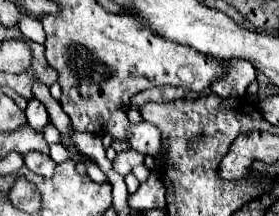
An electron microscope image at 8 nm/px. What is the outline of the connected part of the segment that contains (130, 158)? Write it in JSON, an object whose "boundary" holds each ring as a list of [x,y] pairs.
{"boundary":[[[123,150],[117,154],[117,158],[113,160],[113,170],[121,176],[129,174],[137,164],[143,164],[143,154],[135,152],[135,150]]]}

